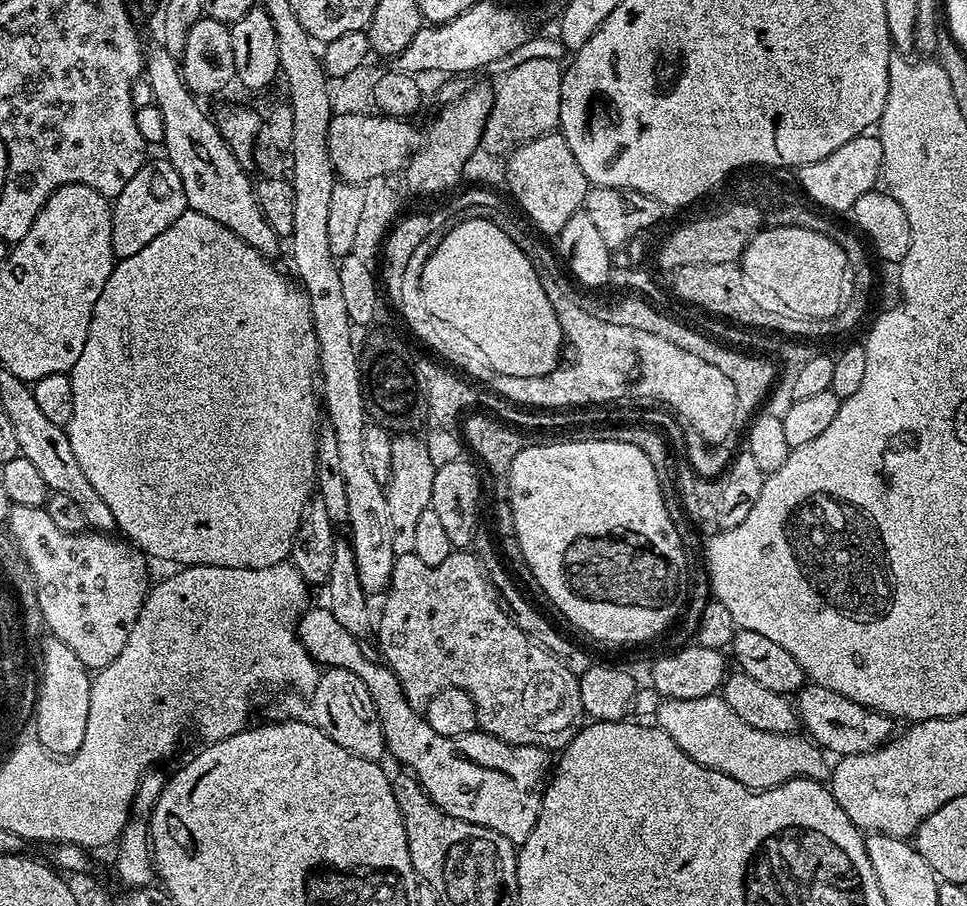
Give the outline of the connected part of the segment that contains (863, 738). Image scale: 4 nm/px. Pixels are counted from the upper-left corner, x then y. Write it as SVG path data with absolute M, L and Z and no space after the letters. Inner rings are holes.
M811 682L805 683L798 693L798 720L812 743L820 745L825 753L836 758L879 748L888 743L894 732L893 717L884 716L842 694L834 694L834 690L826 690L826 686Z

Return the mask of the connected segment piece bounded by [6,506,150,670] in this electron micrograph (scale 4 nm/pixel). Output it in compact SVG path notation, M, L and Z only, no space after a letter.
M9 507L6 527L34 581L38 606L44 615L43 627L66 642L85 668L110 666L122 654L122 646L126 646L126 638L148 596L150 579L144 553L133 551L112 534L95 530L64 532L54 526L47 507Z

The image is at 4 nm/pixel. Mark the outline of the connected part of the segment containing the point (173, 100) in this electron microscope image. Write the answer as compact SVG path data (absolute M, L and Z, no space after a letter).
M159 46L149 47L146 52L146 80L152 91L151 103L162 110L162 123L166 126L163 151L166 158L178 170L178 178L182 178L182 190L186 190L186 202L191 211L206 214L206 218L214 218L226 230L230 230L242 242L254 246L264 256L276 258L280 252L281 237L266 222L262 210L258 206L258 198L253 177L248 177L245 165L226 146L220 129L206 113L200 109L201 101L193 96L191 90L184 85L180 76L177 59Z

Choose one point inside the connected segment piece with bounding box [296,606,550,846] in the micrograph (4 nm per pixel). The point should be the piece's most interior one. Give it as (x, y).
(481, 779)

